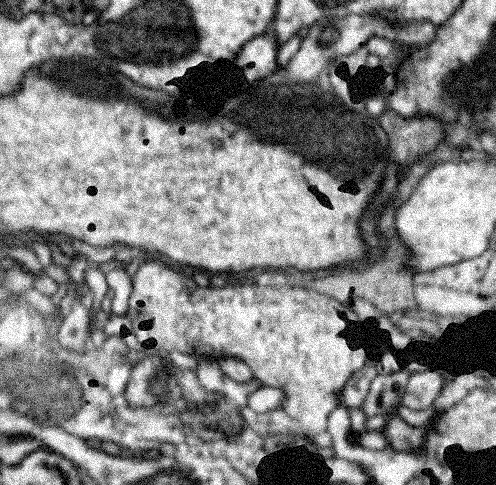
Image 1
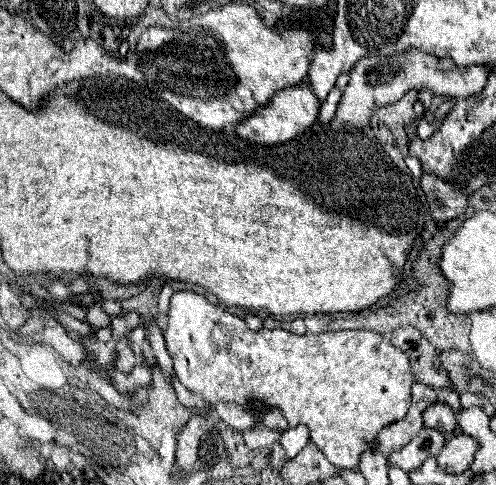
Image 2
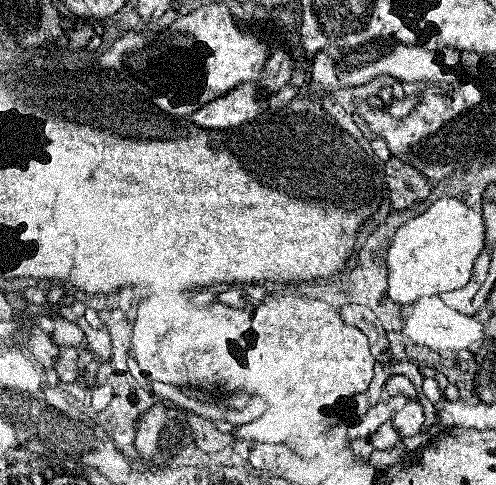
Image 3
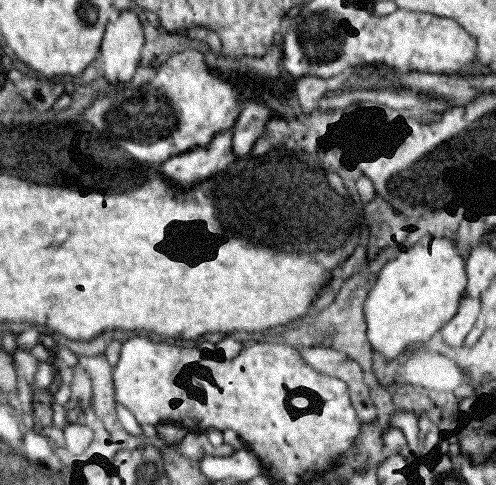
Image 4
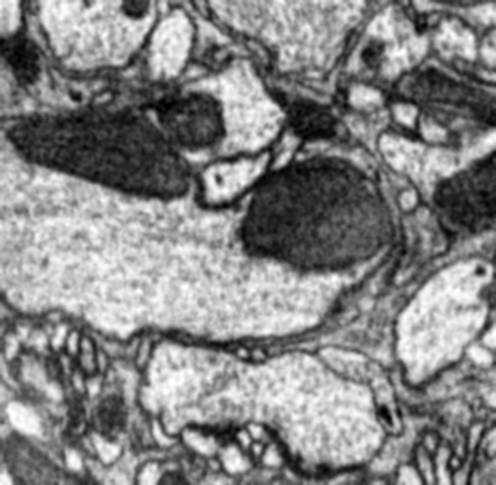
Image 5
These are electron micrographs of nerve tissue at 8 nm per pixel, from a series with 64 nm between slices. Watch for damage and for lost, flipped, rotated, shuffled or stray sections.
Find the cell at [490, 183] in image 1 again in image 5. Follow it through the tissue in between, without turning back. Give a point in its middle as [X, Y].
[450, 310]

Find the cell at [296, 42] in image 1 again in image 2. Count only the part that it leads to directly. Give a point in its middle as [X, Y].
[328, 111]

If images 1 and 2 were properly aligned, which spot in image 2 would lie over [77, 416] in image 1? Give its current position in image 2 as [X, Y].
[133, 459]

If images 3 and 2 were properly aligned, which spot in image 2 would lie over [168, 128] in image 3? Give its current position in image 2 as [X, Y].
[204, 145]

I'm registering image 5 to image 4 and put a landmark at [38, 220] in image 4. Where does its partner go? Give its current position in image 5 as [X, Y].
[84, 205]

